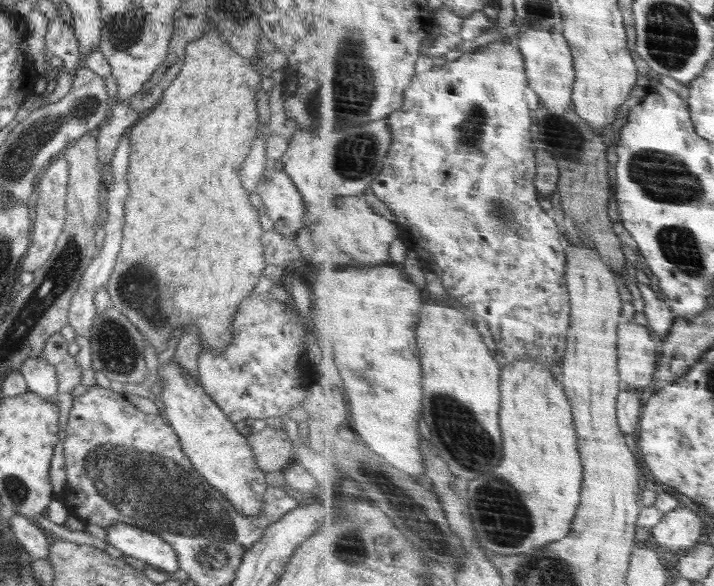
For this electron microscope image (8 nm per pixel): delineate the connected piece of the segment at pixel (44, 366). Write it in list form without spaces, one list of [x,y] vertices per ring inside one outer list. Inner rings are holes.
[[[44,356],[28,358],[24,366],[20,366],[20,374],[25,378],[28,391],[39,394],[45,401],[57,405],[58,379],[56,368],[50,366]]]

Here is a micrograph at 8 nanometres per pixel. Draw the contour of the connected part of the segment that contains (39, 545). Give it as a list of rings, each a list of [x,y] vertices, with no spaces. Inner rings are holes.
[[[13,513],[9,520],[11,531],[17,542],[31,556],[32,560],[49,557],[51,539],[38,521],[32,521],[21,514]]]

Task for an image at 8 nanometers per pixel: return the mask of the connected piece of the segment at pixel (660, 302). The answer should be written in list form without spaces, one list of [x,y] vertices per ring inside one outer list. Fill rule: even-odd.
[[[638,284],[638,286],[646,303],[645,314],[648,318],[649,328],[654,332],[659,342],[667,341],[667,336],[671,336],[678,315],[660,293],[656,293],[642,284]]]

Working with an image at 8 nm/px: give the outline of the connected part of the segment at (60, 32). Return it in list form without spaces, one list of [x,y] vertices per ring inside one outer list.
[[[60,18],[50,20],[48,31],[45,34],[45,49],[63,60],[62,67],[70,75],[75,76],[77,66],[81,62],[81,54],[79,42],[71,24]]]

